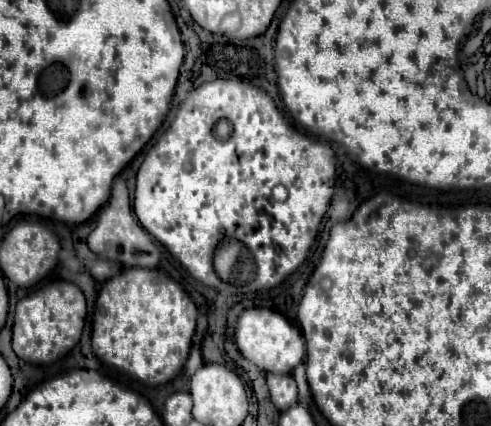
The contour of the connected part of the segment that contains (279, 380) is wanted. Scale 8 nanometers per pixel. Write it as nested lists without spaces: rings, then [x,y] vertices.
[[[268,374],[268,390],[270,390],[270,398],[274,402],[274,406],[278,410],[288,410],[292,404],[296,404],[296,382],[290,374],[278,376],[278,374]]]

